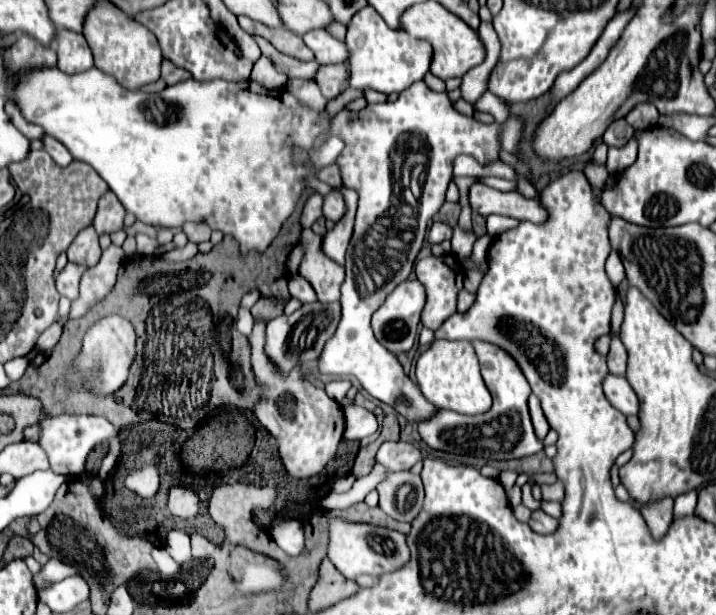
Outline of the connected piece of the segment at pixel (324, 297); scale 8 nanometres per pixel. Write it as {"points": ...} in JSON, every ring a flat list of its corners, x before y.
{"points":[[312,229,302,231,300,243,306,247,306,255,300,265,300,275,308,279,308,283,314,287,318,301,332,303,340,299,340,285,344,281,344,267,330,261,322,249,322,237,312,233]]}

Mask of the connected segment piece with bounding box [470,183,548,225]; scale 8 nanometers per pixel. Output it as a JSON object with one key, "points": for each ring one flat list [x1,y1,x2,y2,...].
{"points":[[474,183,470,187,470,205,484,217,498,213,514,217,518,221,532,221,536,225,548,221,548,211,538,199,526,199,516,191,502,193,484,183]]}

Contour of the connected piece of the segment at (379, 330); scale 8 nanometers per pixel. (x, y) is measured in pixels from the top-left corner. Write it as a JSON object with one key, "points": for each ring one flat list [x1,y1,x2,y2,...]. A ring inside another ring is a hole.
{"points":[[408,279,408,281,402,281,388,297,386,301,382,303,382,307,372,315,372,329,374,329,374,335,376,339,394,355,398,353,406,353,412,349,414,345,414,339,416,339,416,329,418,329,418,323,420,323,420,311,424,307,424,301,426,301,426,293,424,293,424,287,420,281,416,279]]}

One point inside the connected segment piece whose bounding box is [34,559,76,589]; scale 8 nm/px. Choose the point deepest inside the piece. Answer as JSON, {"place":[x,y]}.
{"place":[54,570]}

